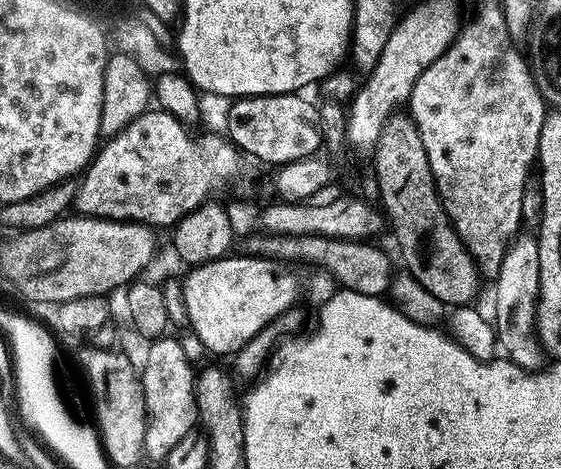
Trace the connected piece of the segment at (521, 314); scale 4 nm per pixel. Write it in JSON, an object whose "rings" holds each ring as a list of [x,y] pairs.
{"rings":[[[519,234],[509,242],[507,253],[503,256],[502,265],[499,267],[499,273],[494,278],[494,313],[496,315],[494,326],[499,348],[505,351],[503,354],[516,365],[535,371],[541,368],[544,363],[543,348],[539,340],[533,335],[535,332],[536,306],[539,305],[541,263],[539,262],[538,239],[533,234],[532,236],[524,234]]]}

